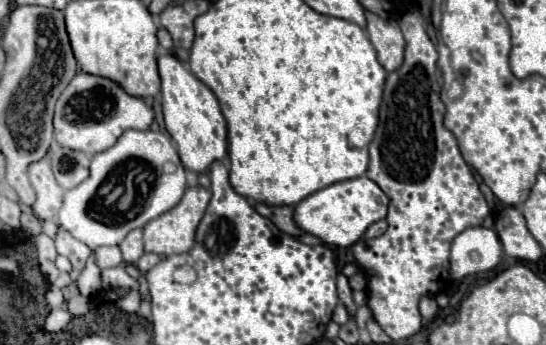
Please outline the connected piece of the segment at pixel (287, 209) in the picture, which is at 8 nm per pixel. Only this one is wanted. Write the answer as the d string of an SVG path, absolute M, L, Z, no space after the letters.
M258 202L256 204L256 212L262 214L262 216L266 216L268 220L272 220L274 226L280 232L284 232L284 234L290 234L290 236L300 236L302 234L302 230L292 220L294 206L268 206L268 204Z

